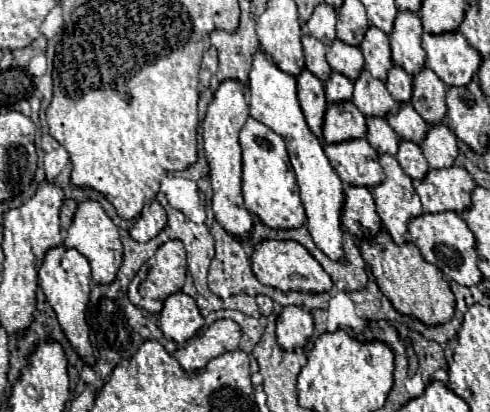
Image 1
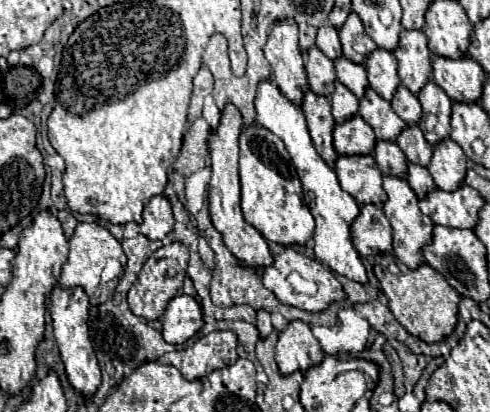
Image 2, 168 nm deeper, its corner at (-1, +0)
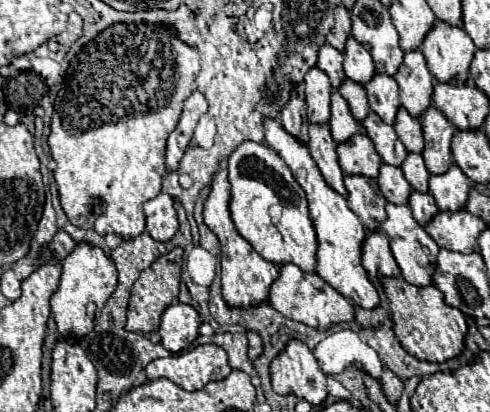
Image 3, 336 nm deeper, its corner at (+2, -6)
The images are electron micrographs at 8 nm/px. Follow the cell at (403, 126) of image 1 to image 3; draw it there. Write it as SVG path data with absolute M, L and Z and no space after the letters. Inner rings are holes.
M408 154L406 162L402 164L402 172L404 172L404 178L410 182L410 186L416 192L428 192L430 174L428 174L420 154Z

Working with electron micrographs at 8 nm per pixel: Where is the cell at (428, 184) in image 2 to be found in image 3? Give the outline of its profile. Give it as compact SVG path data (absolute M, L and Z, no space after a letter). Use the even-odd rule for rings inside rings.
M412 192L408 206L412 208L414 220L416 220L422 228L434 218L434 214L438 214L438 206L436 206L436 202L434 202L434 198L432 198L430 194Z

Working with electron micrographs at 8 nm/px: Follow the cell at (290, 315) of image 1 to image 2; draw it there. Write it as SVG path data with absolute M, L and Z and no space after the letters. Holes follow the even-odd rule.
M301 320L289 322L287 330L279 334L277 348L275 348L275 360L277 360L281 374L291 374L297 370L305 372L313 364L319 364L323 360L323 352L309 324Z

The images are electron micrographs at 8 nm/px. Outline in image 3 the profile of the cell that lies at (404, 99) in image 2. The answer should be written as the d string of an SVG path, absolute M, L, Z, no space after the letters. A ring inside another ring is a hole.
M404 108L398 110L394 130L400 138L400 142L406 146L408 152L420 154L424 150L424 138L422 138L422 126L416 118L412 118Z

